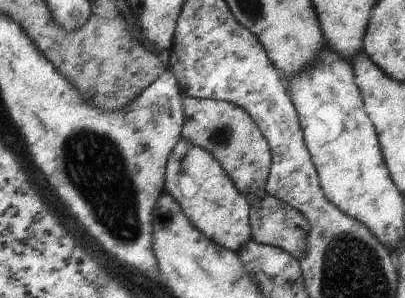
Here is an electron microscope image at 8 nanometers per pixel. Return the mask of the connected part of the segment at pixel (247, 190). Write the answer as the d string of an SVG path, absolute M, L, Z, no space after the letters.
M184 95L180 96L179 105L185 117L182 138L211 153L234 182L236 189L248 200L251 239L279 247L301 260L305 256L309 234L308 220L296 208L265 191L266 178L271 168L271 149L248 112L232 102Z

